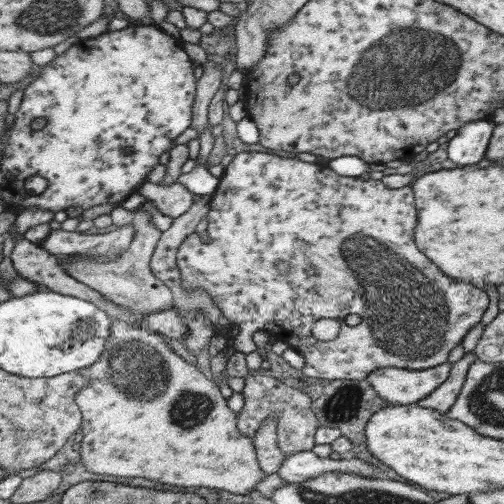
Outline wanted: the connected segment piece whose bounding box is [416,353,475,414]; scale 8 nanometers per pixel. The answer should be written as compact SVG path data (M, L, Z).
M465 353L457 362L452 364L449 376L443 380L443 384L437 386L435 391L431 392L423 400L418 401L416 406L427 408L437 413L447 413L447 410L451 408L459 395L459 388L465 382L467 366L473 359L475 359L474 353Z

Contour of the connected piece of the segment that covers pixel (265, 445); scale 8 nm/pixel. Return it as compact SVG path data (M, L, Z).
M271 415L265 424L262 424L261 431L254 437L254 445L258 450L258 460L266 475L278 474L279 468L286 460L286 454L279 445L279 422L275 415Z

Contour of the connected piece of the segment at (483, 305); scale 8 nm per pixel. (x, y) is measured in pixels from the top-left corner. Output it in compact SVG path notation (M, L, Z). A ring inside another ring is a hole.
M246 151L237 153L231 164L226 167L225 174L220 179L220 185L217 192L213 195L211 201L211 211L208 215L208 226L205 234L201 236L195 232L184 240L179 246L178 264L181 272L183 272L183 288L187 288L187 292L191 290L207 290L207 294L213 298L214 303L222 309L222 313L235 325L240 327L239 333L235 336L233 344L235 350L249 354L257 350L255 342L253 342L253 334L257 331L266 331L274 334L295 334L295 340L292 342L293 348L304 358L301 372L309 378L325 379L325 380L365 380L369 372L377 370L377 368L405 368L407 370L423 370L437 366L447 360L448 352L457 344L460 344L463 336L475 324L478 324L487 308L489 294L482 287L473 286L463 282L457 282L453 278L443 276L413 244L411 236L415 229L415 206L413 192L407 184L402 188L389 189L386 188L380 180L359 179L359 177L339 176L329 167L318 162L303 162L297 157L284 158L273 154ZM359 257L359 272L355 272L355 268L351 268L351 263L355 258ZM279 262L289 262L293 272L283 274L279 270ZM347 314L357 314L361 318L360 322L354 326L348 326L343 321ZM320 318L331 318L337 321L339 330L336 338L328 342L321 342L311 334L312 324Z

